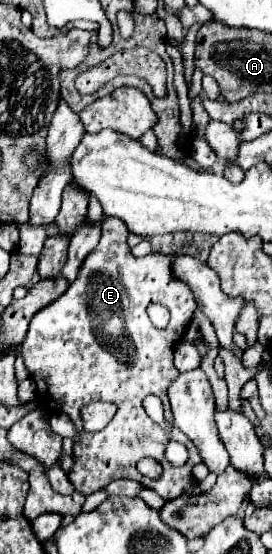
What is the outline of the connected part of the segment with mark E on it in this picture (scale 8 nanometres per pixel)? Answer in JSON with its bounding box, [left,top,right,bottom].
[21,218,203,500]

